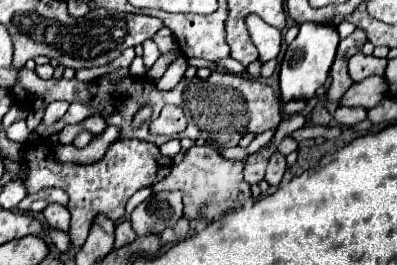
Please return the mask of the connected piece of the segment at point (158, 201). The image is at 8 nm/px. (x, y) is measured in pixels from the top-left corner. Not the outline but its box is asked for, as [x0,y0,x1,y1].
[131,191,183,235]

